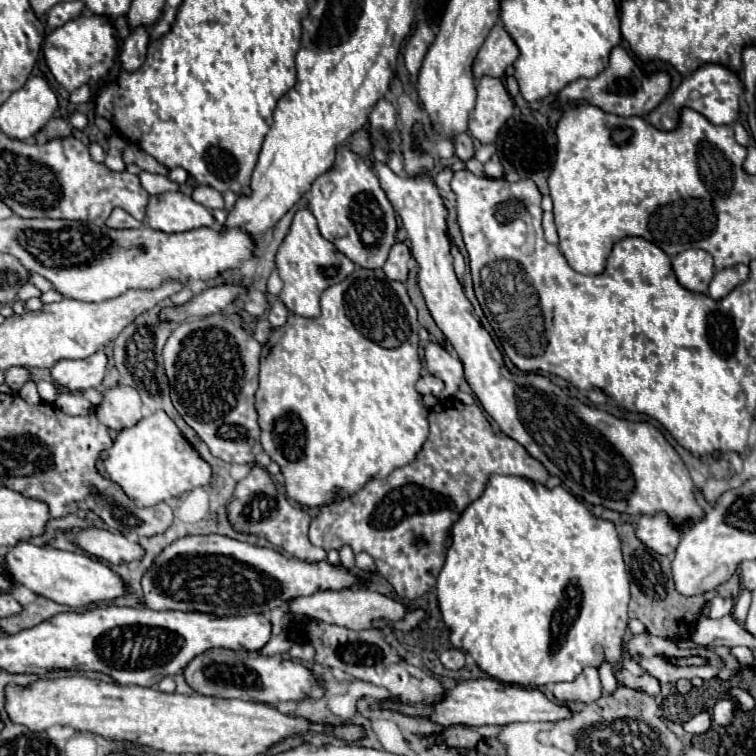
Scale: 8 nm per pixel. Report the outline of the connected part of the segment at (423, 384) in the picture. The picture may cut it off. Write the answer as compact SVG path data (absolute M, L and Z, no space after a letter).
M425 374L425 376L421 376L419 382L417 382L417 390L419 390L421 394L433 394L433 396L439 396L441 390L443 390L443 386L445 386L443 380L435 378L433 374Z

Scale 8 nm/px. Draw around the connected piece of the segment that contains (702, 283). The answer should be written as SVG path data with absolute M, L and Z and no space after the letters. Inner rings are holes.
M685 250L671 258L675 276L679 284L683 284L691 292L707 292L709 282L715 274L713 268L713 256L705 250Z

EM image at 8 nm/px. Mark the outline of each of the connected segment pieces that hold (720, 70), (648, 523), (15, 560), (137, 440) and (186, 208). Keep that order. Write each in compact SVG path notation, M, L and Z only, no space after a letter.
M703 64L697 68L693 74L683 78L683 82L659 104L657 110L653 110L647 120L659 128L659 130L671 130L675 126L675 114L687 106L703 114L711 124L723 126L723 124L733 124L739 116L739 96L743 94L743 82L737 76L737 72L729 70L723 64Z
M657 512L653 516L649 516L649 514L641 516L641 520L637 522L637 536L651 550L655 550L663 556L673 556L683 532L679 532L677 526L671 524L671 520L665 512Z
M19 542L5 554L5 560L7 572L13 576L15 584L23 584L35 594L71 608L83 608L97 602L111 602L129 594L129 586L117 572L113 572L105 562L87 554L65 552L51 546L39 548L29 542Z
M157 410L135 426L121 430L113 446L101 452L101 462L107 476L115 480L141 508L155 506L197 486L207 486L213 476L211 466L187 442L177 424L163 410Z
M163 192L149 196L147 224L161 232L187 232L213 226L213 214L185 192Z

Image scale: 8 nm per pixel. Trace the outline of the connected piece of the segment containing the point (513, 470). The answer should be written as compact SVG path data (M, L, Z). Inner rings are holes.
M459 400L439 402L429 412L429 428L429 436L413 462L393 470L387 478L369 480L359 492L351 494L349 498L337 498L339 490L333 490L333 500L321 506L317 516L309 524L311 544L325 550L339 550L343 544L349 544L355 554L371 554L377 570L385 576L387 582L393 584L397 594L407 600L415 600L435 586L435 580L443 568L445 550L451 542L451 538L447 538L451 524L461 516L463 508L467 508L471 500L477 500L481 496L489 474L513 474L535 480L539 484L545 484L549 476L545 466L539 460L531 458L519 442L495 430L485 418L483 408L477 404L467 406Z

